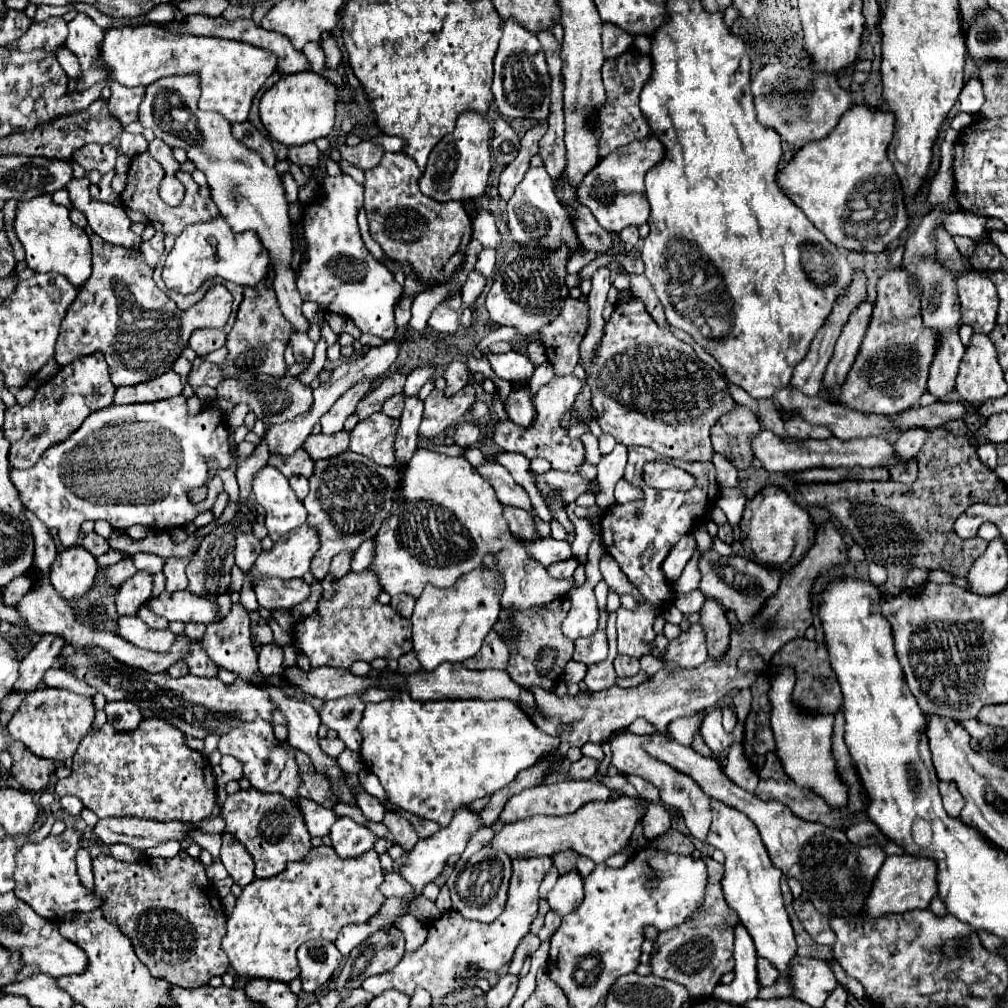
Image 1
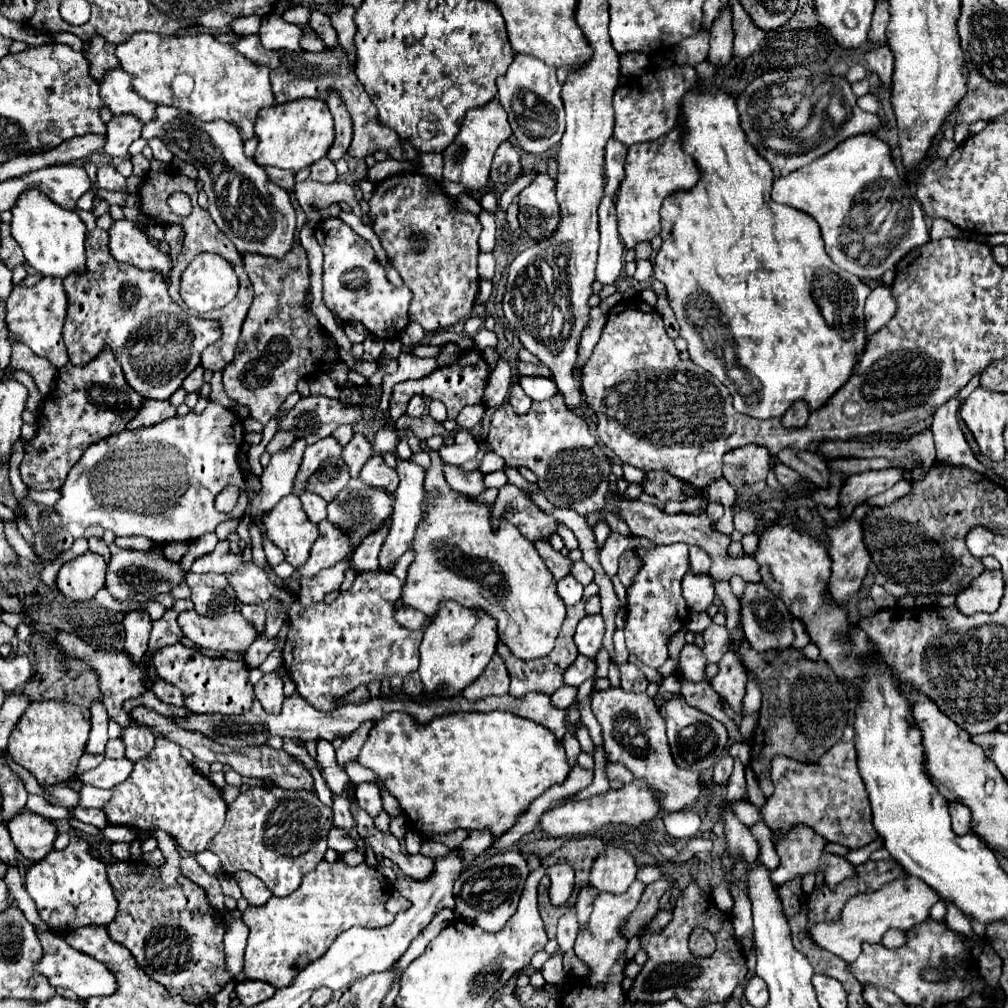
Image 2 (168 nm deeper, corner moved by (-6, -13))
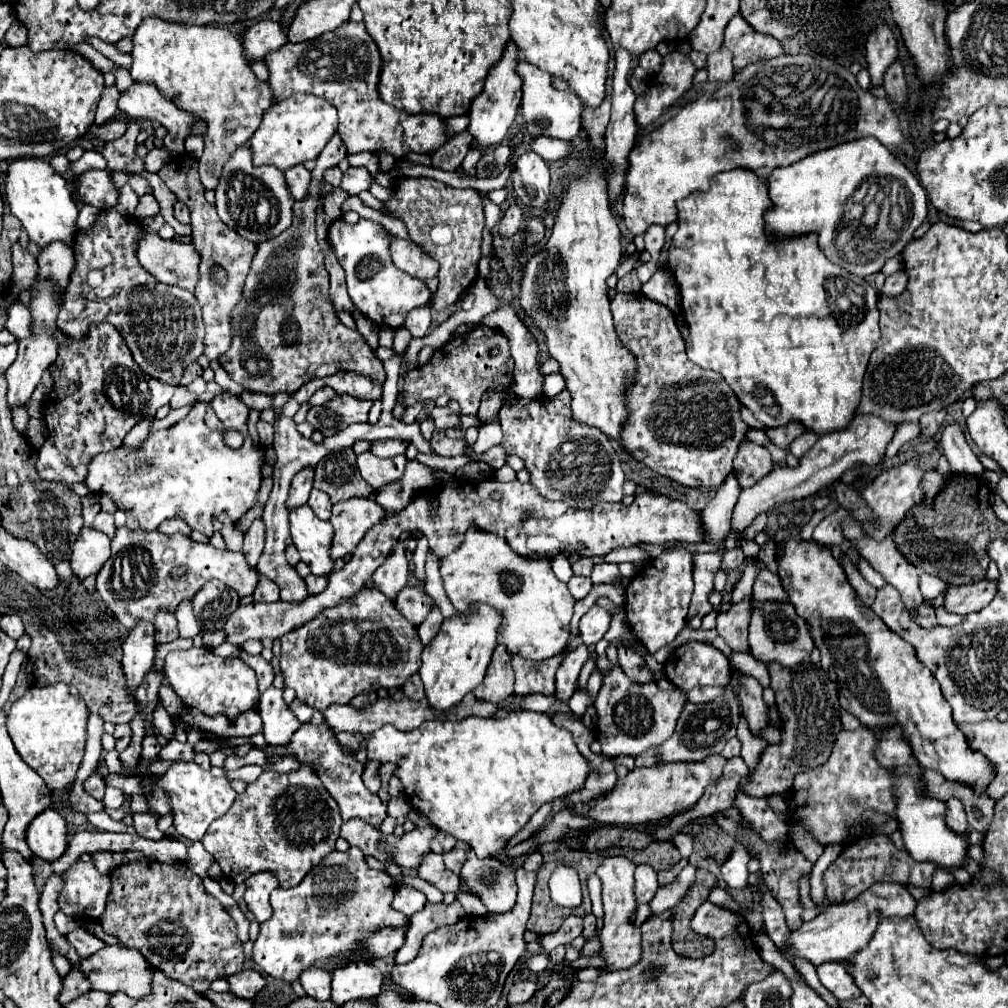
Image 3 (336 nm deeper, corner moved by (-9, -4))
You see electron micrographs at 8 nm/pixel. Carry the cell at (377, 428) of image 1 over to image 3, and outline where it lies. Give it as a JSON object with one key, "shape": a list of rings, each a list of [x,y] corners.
{"shape":[[[370,453],[358,455],[358,469],[364,477],[364,481],[372,487],[384,487],[386,483],[396,483],[398,477],[402,475],[406,467],[406,455],[390,457],[390,459],[380,459]]]}

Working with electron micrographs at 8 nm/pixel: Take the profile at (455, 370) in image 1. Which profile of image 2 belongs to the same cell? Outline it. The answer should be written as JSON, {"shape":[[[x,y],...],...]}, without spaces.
{"shape":[[[469,348],[469,350],[461,350],[461,354],[457,356],[459,362],[451,362],[445,366],[439,366],[437,370],[433,370],[429,376],[419,378],[419,380],[407,380],[401,384],[395,384],[393,388],[393,398],[391,398],[391,406],[389,406],[389,414],[393,420],[401,418],[407,410],[409,400],[419,394],[419,396],[427,396],[433,400],[441,400],[447,406],[447,414],[449,418],[457,418],[457,414],[461,412],[461,408],[469,406],[469,404],[479,404],[483,398],[483,390],[485,384],[489,380],[489,366],[483,358],[483,354],[477,348]]]}

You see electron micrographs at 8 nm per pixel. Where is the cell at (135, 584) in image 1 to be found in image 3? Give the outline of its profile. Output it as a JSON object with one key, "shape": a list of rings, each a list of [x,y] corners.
{"shape":[[[138,619],[136,627],[130,629],[122,649],[124,649],[124,657],[122,657],[122,667],[126,673],[126,683],[128,687],[134,691],[142,677],[148,673],[148,669],[152,667],[152,659],[154,659],[154,625],[146,623],[144,619]]]}

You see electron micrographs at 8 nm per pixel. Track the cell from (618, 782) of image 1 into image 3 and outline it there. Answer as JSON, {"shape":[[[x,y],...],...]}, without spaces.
{"shape":[[[594,605],[582,619],[580,619],[580,639],[584,645],[594,645],[598,643],[604,633],[608,631],[610,625],[610,615],[602,607]]]}

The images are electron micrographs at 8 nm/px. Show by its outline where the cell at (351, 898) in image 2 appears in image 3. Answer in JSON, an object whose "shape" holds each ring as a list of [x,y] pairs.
{"shape":[[[350,847],[346,853],[332,851],[298,887],[272,891],[274,913],[260,925],[260,935],[254,941],[254,963],[266,975],[292,983],[314,959],[348,955],[372,929],[408,921],[406,915],[392,909],[394,889],[396,881],[386,871],[370,869],[358,847]]]}

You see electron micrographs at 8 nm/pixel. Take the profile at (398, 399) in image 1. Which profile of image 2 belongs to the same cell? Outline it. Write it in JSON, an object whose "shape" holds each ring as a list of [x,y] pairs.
{"shape":[[[429,414],[421,416],[419,420],[411,420],[411,418],[407,418],[407,416],[401,416],[395,426],[397,426],[397,430],[411,428],[419,440],[427,440],[427,438],[431,438],[431,436],[435,436],[435,434],[439,434],[439,436],[445,436],[445,434],[447,434],[447,430],[443,428],[443,424],[437,422],[437,420],[435,420],[433,416],[429,416]]]}

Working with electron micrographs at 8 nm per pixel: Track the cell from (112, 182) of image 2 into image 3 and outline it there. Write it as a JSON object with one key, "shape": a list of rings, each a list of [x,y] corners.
{"shape":[[[130,173],[130,187],[134,189],[134,193],[136,195],[146,195],[146,193],[150,193],[152,189],[150,189],[150,185],[148,185],[148,181],[146,179],[142,179],[142,177],[138,177],[138,175],[132,175]]]}

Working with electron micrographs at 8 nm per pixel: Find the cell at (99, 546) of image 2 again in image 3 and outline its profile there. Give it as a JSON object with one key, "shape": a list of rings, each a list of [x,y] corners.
{"shape":[[[100,511],[100,513],[96,515],[96,519],[94,519],[94,529],[96,529],[96,531],[102,531],[104,535],[108,535],[108,537],[112,539],[114,533],[116,533],[112,513],[104,513],[104,511]]]}

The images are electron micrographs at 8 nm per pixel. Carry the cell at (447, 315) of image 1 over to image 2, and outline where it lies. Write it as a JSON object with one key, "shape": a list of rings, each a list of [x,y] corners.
{"shape":[[[397,174],[379,182],[369,206],[381,246],[413,292],[409,318],[433,332],[469,316],[479,290],[479,218],[457,210],[455,200],[445,194],[443,186],[421,174]]]}

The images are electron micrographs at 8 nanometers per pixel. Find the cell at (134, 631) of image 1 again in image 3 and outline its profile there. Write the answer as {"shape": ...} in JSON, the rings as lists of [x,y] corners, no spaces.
{"shape":[[[208,647],[170,651],[164,659],[164,675],[174,691],[182,697],[186,707],[196,707],[206,715],[224,713],[232,719],[238,713],[252,709],[260,695],[256,673],[242,659],[218,657]]]}

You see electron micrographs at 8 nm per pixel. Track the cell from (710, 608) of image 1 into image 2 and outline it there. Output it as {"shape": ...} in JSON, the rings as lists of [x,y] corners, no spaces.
{"shape":[[[727,652],[719,662],[719,674],[711,680],[713,690],[725,698],[735,714],[743,712],[743,696],[745,696],[747,672],[739,658],[733,652]]]}

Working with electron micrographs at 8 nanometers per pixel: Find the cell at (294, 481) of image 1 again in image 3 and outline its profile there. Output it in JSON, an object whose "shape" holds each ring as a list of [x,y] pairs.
{"shape":[[[312,489],[310,493],[310,499],[308,499],[308,505],[312,507],[312,511],[320,517],[320,519],[328,519],[330,517],[330,511],[332,511],[332,503],[330,503],[330,497],[324,493],[324,491],[318,491],[318,489]]]}

